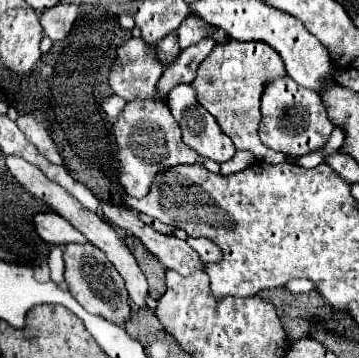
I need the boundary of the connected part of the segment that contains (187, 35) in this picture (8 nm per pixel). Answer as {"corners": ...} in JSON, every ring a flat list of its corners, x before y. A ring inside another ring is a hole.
{"corners":[[188,16,177,28,177,42,181,48,193,46,195,42,199,42,201,38,207,38,207,36,221,44,229,40,223,30,217,30,217,28,209,26,207,22,201,22,201,18,197,18,197,16]]}

